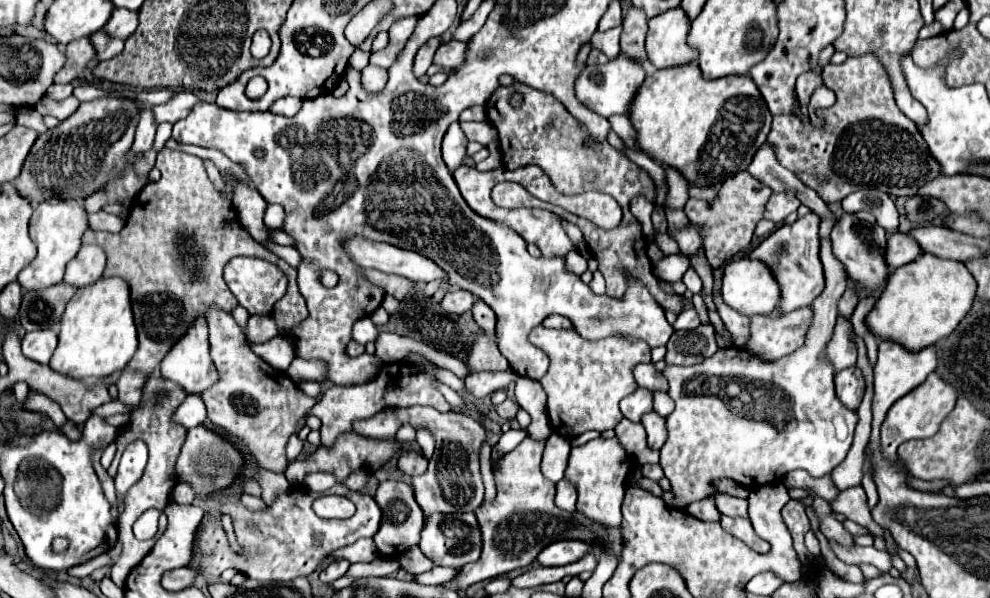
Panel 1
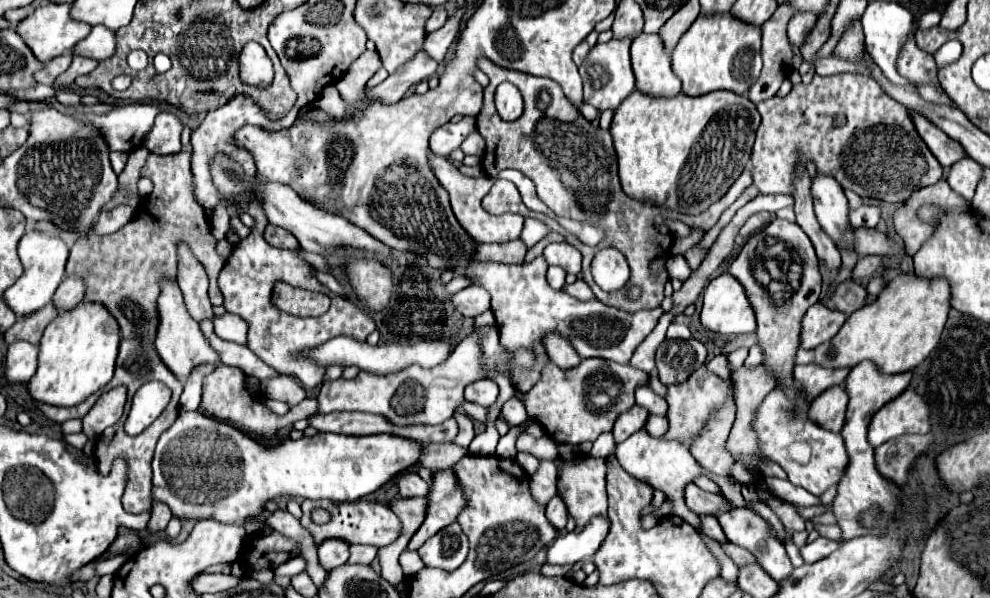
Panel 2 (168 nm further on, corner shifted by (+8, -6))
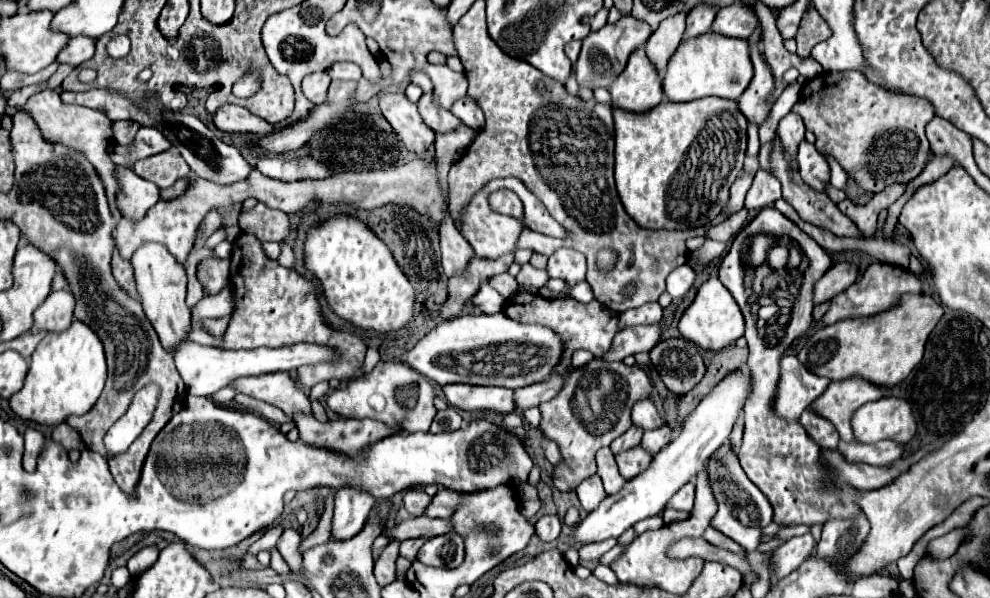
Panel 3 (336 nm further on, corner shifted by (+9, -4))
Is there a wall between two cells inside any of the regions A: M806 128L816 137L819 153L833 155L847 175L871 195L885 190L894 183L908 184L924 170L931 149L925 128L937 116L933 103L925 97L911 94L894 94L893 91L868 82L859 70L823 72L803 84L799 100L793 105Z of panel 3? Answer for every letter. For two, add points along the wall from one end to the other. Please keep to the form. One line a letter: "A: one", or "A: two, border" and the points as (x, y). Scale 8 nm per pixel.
A: one

